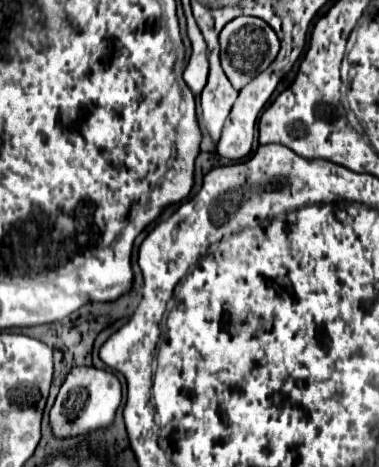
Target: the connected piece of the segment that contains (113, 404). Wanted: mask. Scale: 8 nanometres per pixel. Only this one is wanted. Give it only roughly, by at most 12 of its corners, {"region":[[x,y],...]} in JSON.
{"region":[[74,366],[50,410],[56,436],[108,426],[120,380]]}

